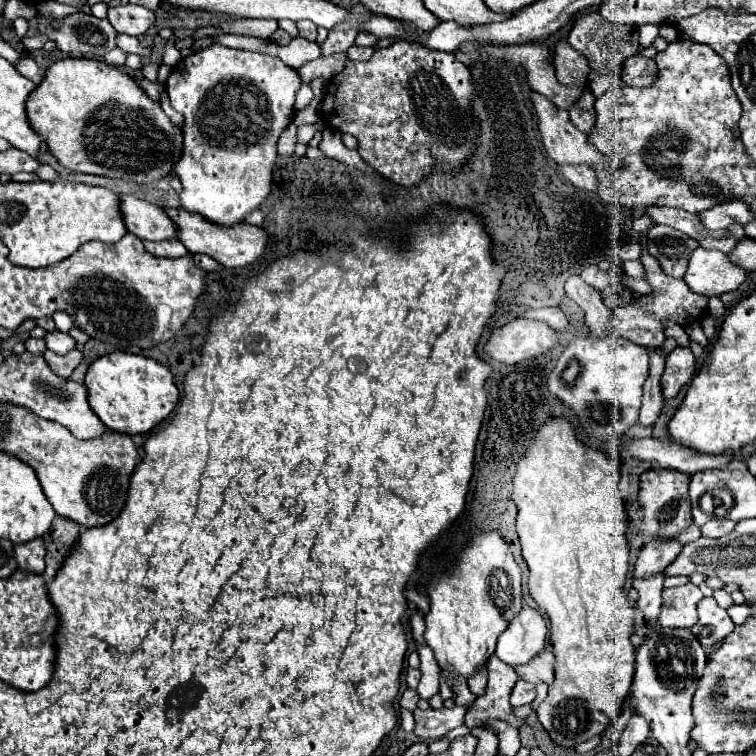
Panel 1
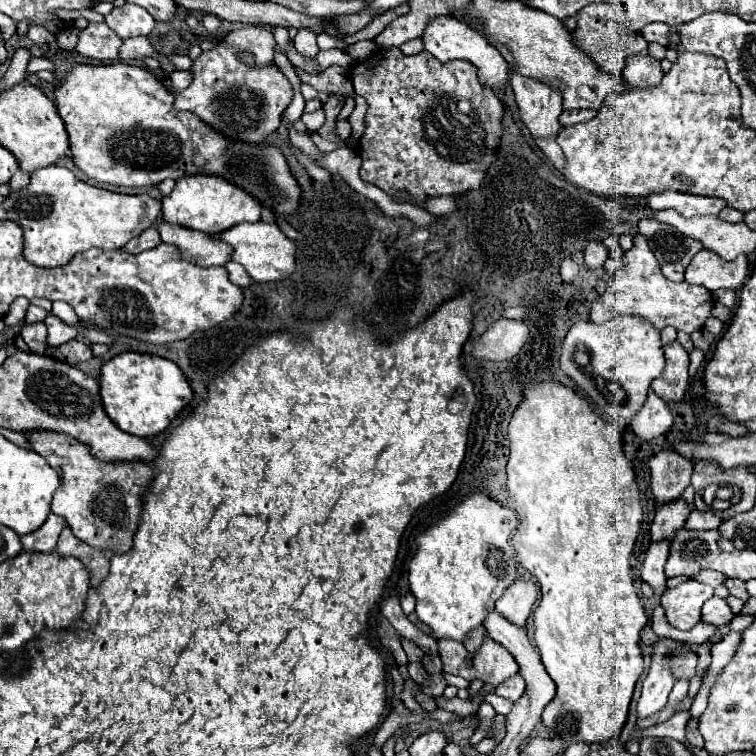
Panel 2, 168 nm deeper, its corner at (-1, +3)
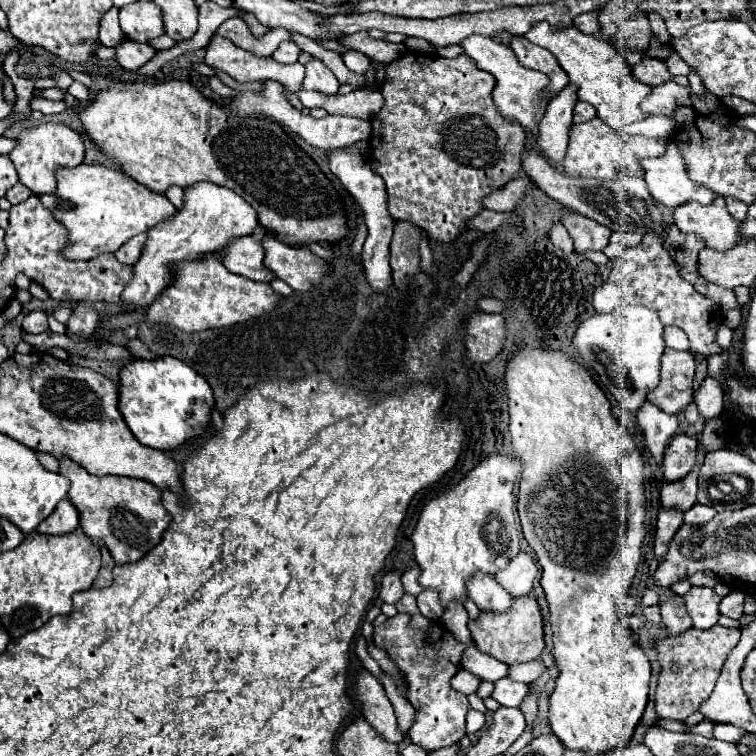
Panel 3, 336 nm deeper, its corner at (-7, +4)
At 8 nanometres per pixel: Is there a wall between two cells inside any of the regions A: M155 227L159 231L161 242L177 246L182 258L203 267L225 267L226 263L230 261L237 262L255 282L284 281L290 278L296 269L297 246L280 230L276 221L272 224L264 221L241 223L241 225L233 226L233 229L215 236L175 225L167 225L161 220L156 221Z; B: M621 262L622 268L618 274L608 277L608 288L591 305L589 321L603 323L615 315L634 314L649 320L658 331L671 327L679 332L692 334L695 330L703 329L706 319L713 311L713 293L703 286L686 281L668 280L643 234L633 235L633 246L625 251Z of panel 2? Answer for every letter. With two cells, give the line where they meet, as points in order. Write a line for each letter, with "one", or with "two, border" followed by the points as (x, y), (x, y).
A: two, border (213, 236), (225, 241), (231, 247), (231, 260)
B: one

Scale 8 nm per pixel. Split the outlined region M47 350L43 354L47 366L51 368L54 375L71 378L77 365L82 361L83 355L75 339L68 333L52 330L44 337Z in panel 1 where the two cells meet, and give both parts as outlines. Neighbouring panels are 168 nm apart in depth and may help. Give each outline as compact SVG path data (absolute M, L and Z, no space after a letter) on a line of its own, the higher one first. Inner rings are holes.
M52 330L44 337L46 341L47 350L53 351L58 355L65 355L72 349L78 348L75 339L68 333L61 333L59 330Z
M78 347L72 349L65 355L58 355L53 351L46 350L43 357L54 375L63 377L63 379L69 379L74 369L76 369L77 365L82 361L83 355L80 347Z

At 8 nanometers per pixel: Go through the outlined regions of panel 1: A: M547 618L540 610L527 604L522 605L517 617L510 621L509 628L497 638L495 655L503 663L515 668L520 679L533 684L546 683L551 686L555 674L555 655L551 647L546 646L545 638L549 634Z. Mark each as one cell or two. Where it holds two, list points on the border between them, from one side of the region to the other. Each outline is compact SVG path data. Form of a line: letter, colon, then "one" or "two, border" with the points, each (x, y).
A: two, border (547, 646), (530, 661), (515, 668)

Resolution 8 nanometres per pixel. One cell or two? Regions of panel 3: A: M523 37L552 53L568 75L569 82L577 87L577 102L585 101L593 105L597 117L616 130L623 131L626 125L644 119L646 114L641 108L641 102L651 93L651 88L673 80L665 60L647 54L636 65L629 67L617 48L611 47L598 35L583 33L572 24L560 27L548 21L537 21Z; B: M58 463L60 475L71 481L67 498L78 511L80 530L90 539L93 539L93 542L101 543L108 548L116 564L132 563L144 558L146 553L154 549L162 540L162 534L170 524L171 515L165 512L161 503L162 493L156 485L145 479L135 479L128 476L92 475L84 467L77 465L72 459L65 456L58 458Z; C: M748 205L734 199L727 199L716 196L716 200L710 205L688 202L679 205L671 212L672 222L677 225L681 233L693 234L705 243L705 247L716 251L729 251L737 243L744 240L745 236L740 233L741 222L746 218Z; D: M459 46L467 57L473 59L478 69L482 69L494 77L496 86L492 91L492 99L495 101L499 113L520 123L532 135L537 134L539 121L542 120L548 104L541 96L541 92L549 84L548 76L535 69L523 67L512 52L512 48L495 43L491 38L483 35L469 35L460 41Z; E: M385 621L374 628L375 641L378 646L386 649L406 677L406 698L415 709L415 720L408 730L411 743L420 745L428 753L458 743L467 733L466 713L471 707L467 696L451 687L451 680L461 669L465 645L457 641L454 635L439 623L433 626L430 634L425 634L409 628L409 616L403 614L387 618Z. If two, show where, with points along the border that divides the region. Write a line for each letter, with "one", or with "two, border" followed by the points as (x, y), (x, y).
A: two, border (631, 67), (631, 74), (650, 88)
B: one
C: two, border (725, 200), (727, 210), (740, 222)
D: one
E: one

